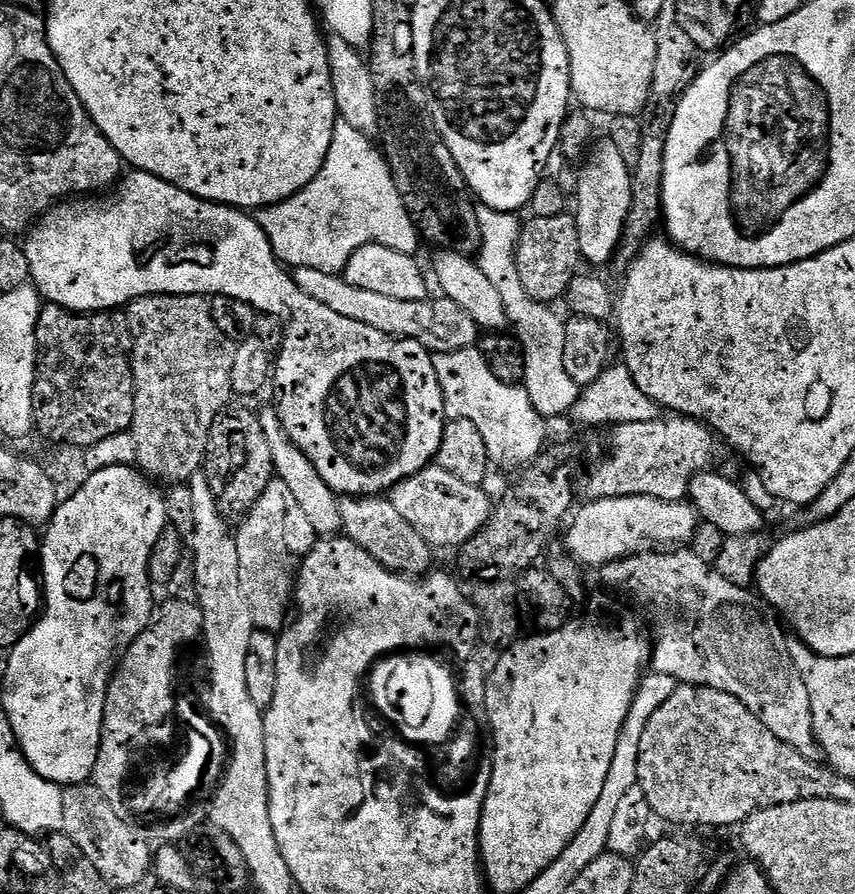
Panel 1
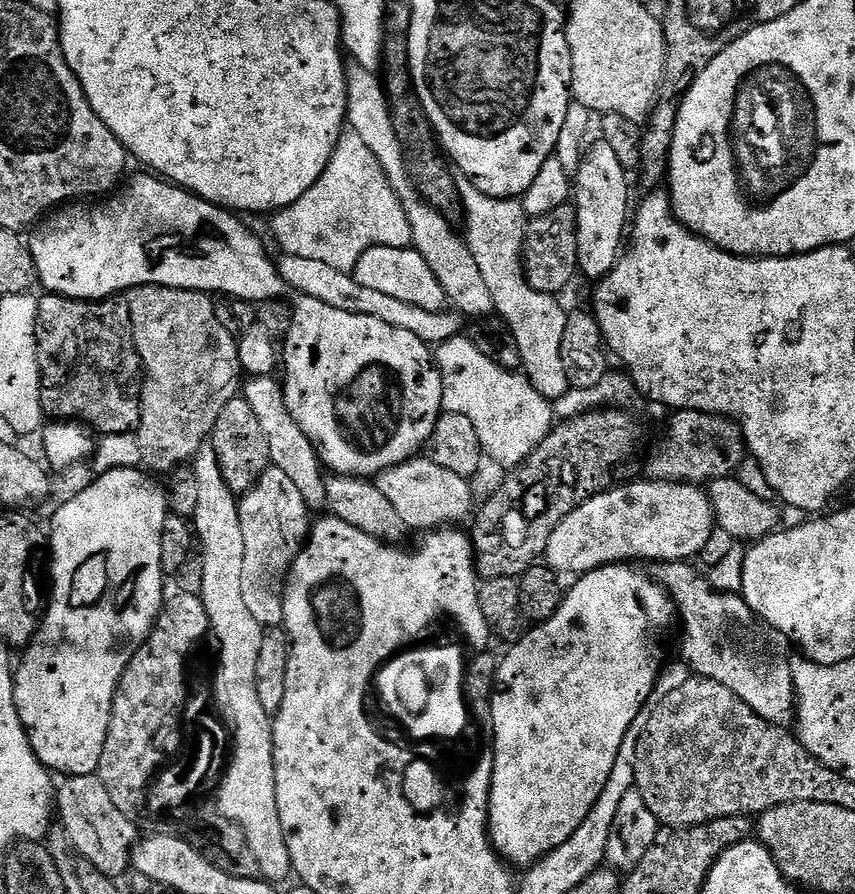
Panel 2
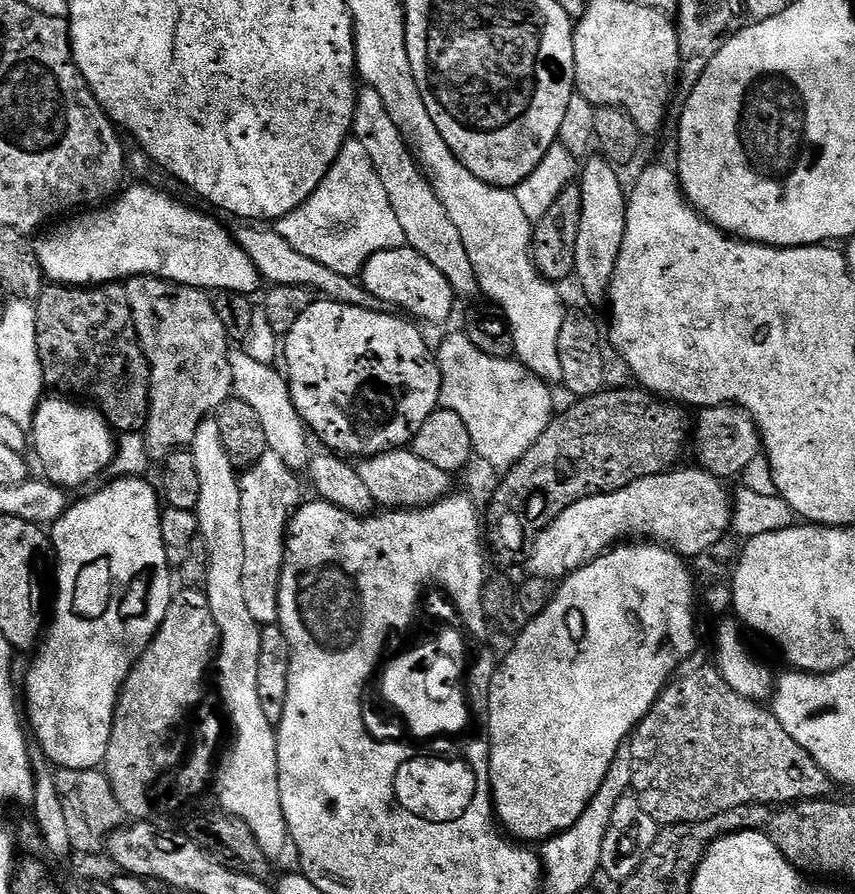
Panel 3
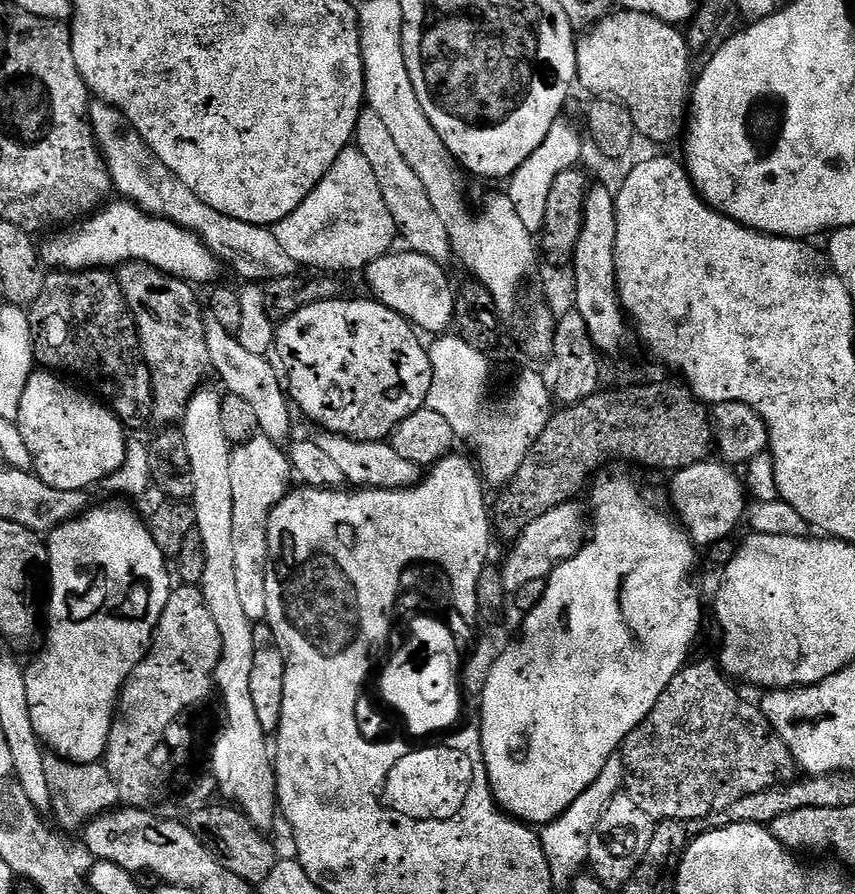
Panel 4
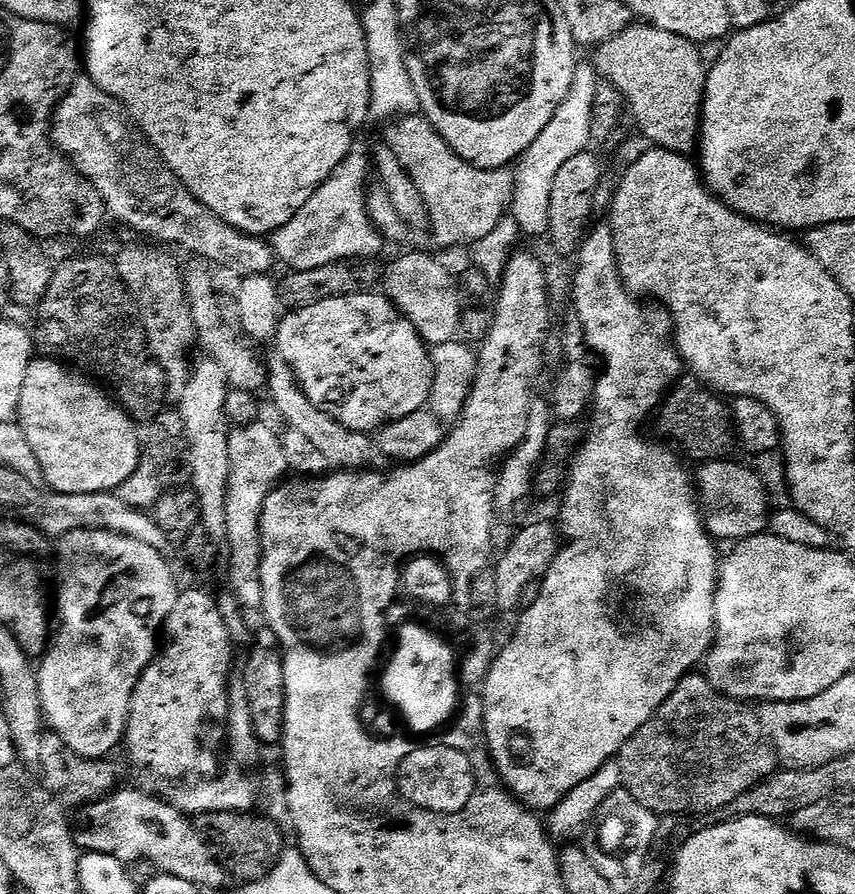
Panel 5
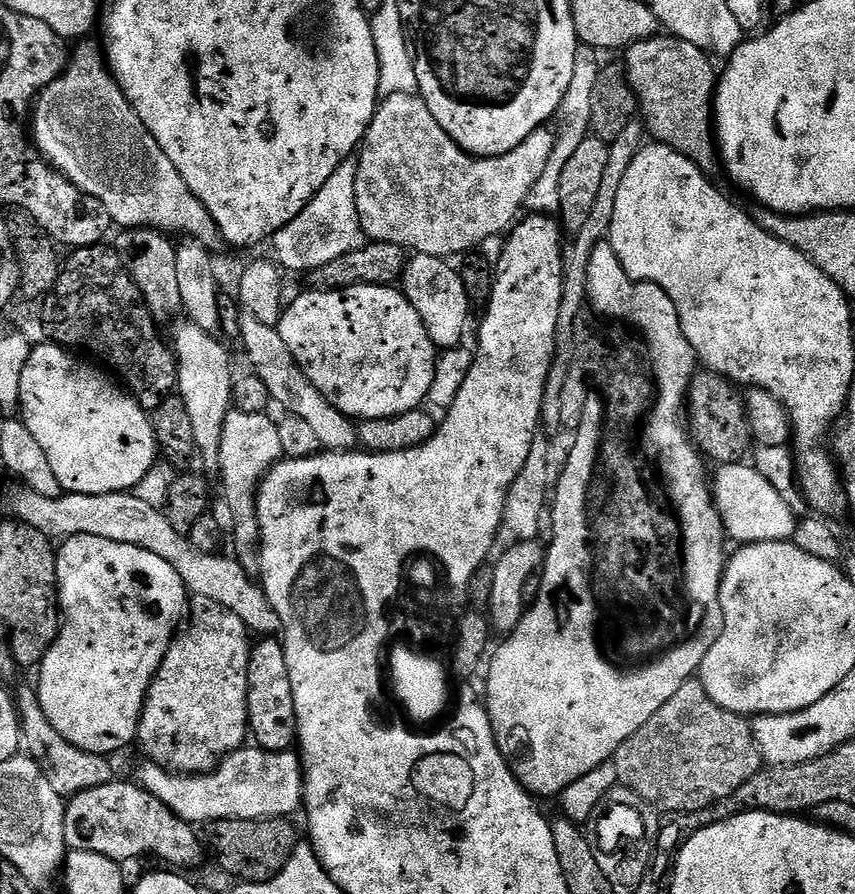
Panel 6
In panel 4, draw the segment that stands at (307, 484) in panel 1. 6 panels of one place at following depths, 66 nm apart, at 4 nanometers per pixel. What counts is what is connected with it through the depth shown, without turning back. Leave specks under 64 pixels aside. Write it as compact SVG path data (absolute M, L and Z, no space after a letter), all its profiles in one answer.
M209 319L206 327L206 344L210 346L210 358L215 375L220 375L221 382L228 387L227 391L231 395L241 396L246 398L246 402L250 402L263 435L269 436L271 440L284 442L292 432L292 412L288 409L290 396L282 383L282 376L280 380L275 366L271 364L271 359L268 356L250 354L250 350L246 350L246 346L242 346L239 339L216 319Z

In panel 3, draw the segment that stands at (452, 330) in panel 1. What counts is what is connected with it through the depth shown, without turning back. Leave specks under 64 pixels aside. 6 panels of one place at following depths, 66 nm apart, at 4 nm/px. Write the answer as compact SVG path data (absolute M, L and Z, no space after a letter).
M240 226L240 229L235 229L234 232L234 239L238 245L239 251L242 253L245 252L246 255L248 255L248 260L250 263L253 264L254 267L257 268L258 271L260 271L260 276L267 282L269 285L277 284L278 286L298 286L299 288L308 288L310 289L313 294L319 294L323 299L326 300L333 300L335 304L349 304L350 306L358 306L359 308L375 308L379 309L381 307L381 302L378 298L374 298L365 290L363 283L359 279L350 277L350 276L343 276L342 274L338 274L334 270L330 270L330 266L322 266L322 262L314 262L314 258L306 258L306 254L302 254L299 252L299 250L294 250L294 246L290 246L290 242L286 242L286 238L282 238L279 234L276 233L275 230L269 230L268 232L266 229L267 227L264 226Z

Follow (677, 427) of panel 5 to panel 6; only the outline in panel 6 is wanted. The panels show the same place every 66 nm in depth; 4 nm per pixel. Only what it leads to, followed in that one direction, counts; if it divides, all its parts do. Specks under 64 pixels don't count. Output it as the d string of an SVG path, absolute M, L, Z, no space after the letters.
M700 370L695 373L687 390L687 403L692 403L690 437L701 457L713 460L713 465L739 464L753 447L752 431L748 426L746 404L739 396L737 385L716 372Z

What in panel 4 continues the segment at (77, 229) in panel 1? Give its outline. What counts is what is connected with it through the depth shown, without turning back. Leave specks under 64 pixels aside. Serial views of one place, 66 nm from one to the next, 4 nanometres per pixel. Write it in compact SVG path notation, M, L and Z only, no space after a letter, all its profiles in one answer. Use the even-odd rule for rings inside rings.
M109 203L95 214L89 215L73 236L67 236L64 233L67 231L64 230L52 234L57 236L50 237L44 246L42 244L43 263L56 270L82 272L89 268L108 270L113 266L140 260L196 286L216 282L211 280L219 278L221 261L206 247L200 237L174 222L164 220L161 216L151 216L149 212L142 211L137 204L119 203ZM348 299L306 306L279 325L278 348L288 355L289 380L287 376L286 384L295 405L297 402L312 419L317 420L325 433L352 440L387 441L402 421L428 403L432 385L428 348L419 340L417 329L379 300Z

